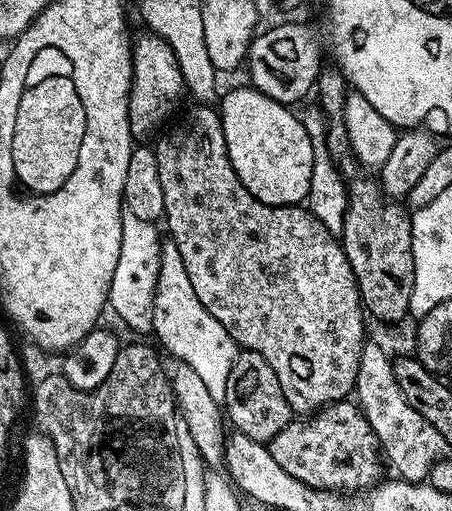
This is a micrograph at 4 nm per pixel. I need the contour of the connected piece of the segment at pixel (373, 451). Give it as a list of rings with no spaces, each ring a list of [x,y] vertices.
[[[352,399],[327,404],[307,419],[293,419],[289,425],[282,427],[282,431],[278,431],[278,435],[274,435],[272,441],[267,442],[267,447],[270,455],[274,455],[278,467],[282,467],[282,471],[294,475],[294,479],[300,479],[311,489],[332,489],[335,493],[351,495],[371,489],[382,477],[380,474],[382,450],[376,434],[372,432],[370,423],[364,418],[364,412]]]

